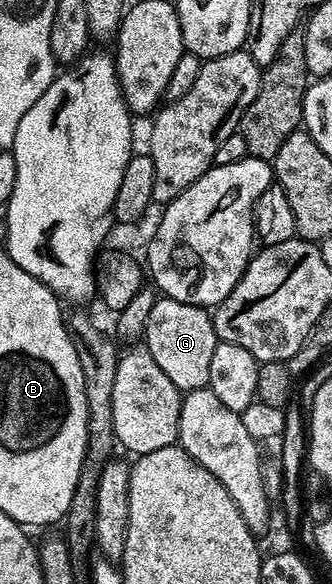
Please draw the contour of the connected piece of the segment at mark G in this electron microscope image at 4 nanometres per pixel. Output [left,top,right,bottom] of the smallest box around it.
[143,296,219,393]

